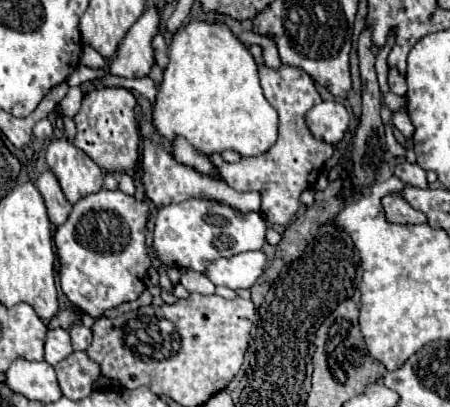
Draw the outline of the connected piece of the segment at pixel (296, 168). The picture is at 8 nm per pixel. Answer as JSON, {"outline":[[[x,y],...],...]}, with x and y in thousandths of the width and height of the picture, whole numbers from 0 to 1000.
{"outline":[[[578,160],[573,179],[578,179],[578,209],[587,219],[587,238],[618,273],[622,287],[618,346],[591,376],[573,386],[538,386],[529,400],[498,400],[489,381],[471,381],[467,391],[489,410],[493,440],[516,464],[573,469],[582,479],[578,518],[600,553],[640,553],[662,518],[667,474],[702,450],[707,420],[720,410],[724,391],[738,386],[742,376],[742,356],[702,342],[680,307],[680,278],[716,248],[711,229],[698,214],[698,199],[680,174],[649,160],[622,160],[618,170]]]}

